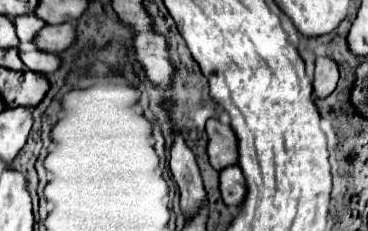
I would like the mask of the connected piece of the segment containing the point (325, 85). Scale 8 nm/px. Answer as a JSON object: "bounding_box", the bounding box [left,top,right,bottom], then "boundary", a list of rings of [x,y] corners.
{"bounding_box":[314,58,338,98],"boundary":[[[316,58],[316,70],[314,70],[314,96],[326,98],[334,92],[338,84],[338,64],[332,58]]]}

